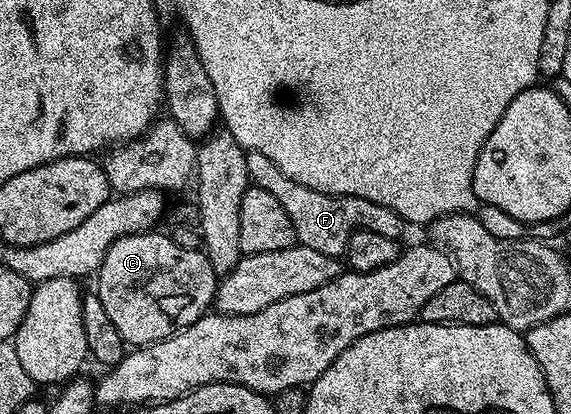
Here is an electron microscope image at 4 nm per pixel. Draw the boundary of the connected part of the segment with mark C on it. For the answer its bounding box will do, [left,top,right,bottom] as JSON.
[94,232,218,347]

